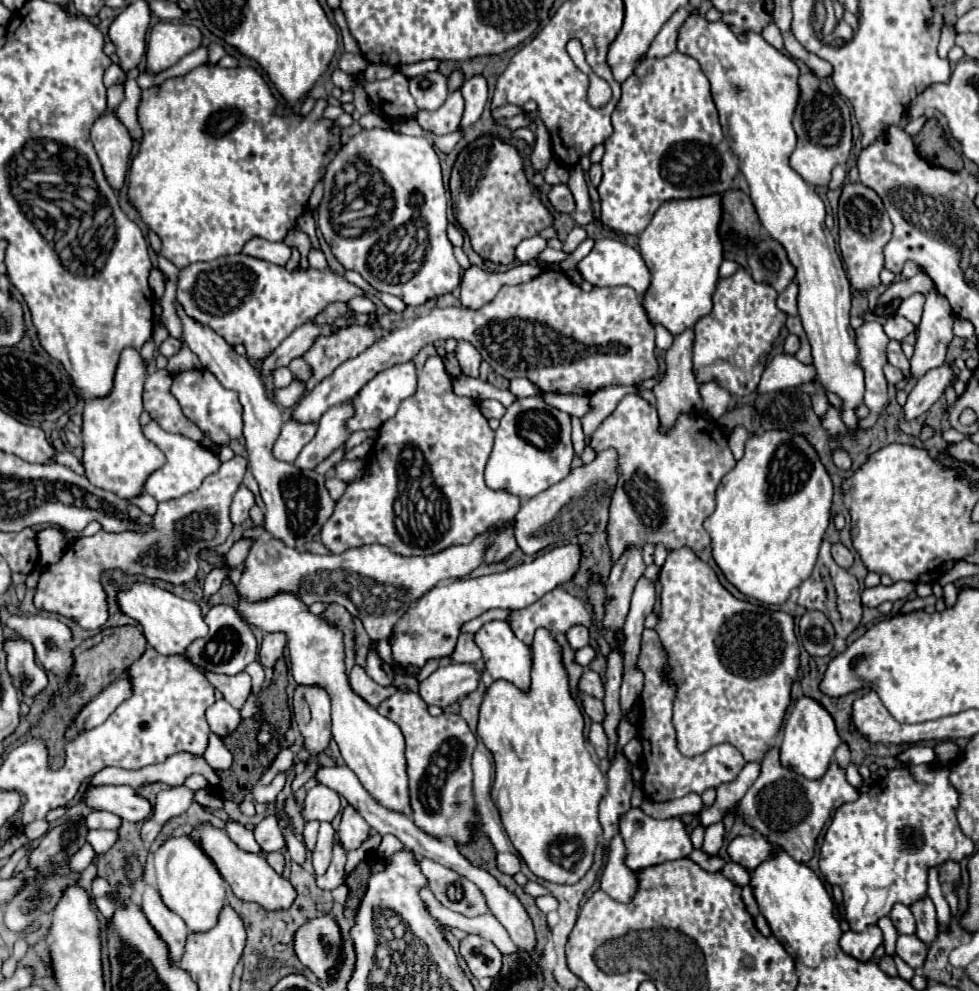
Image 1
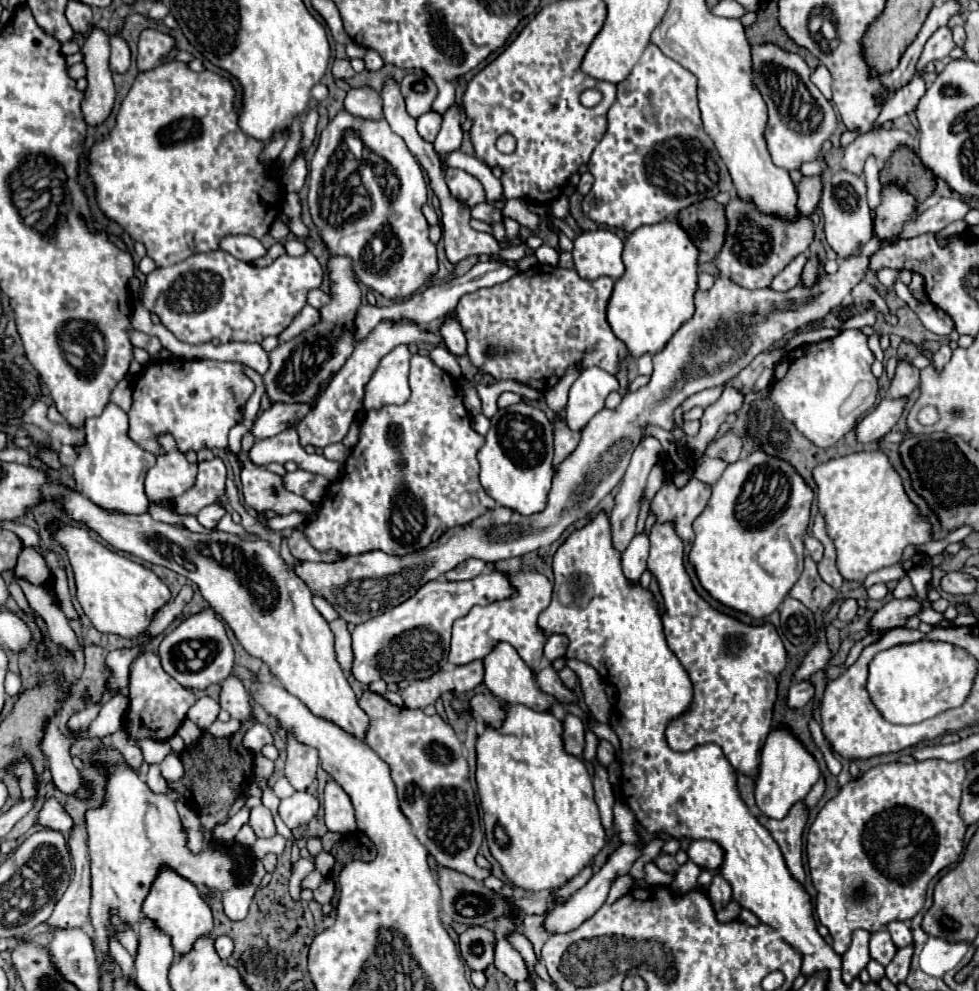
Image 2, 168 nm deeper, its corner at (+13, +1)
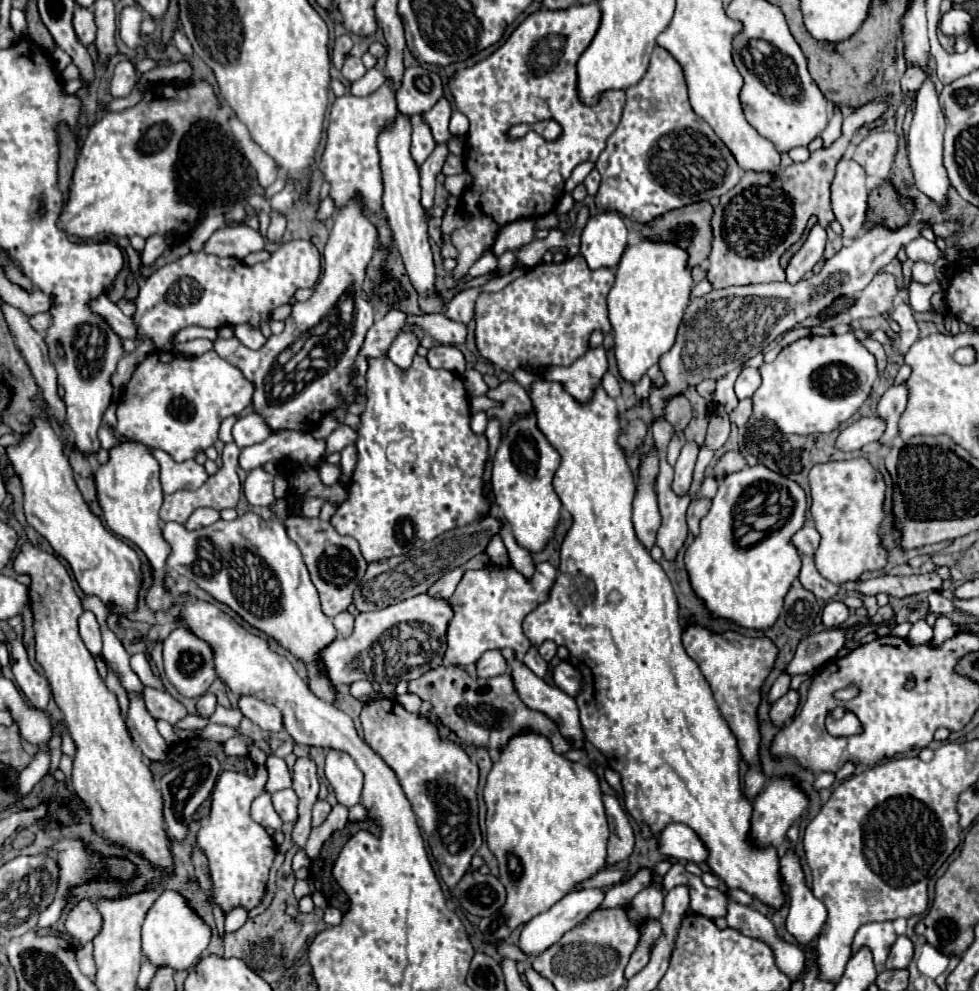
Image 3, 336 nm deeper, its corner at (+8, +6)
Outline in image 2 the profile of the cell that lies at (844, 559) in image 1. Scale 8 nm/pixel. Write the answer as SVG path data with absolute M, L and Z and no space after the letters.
M805 536L805 548L809 550L811 558L815 558L815 562L819 562L819 560L823 558L823 544L821 544L817 538Z

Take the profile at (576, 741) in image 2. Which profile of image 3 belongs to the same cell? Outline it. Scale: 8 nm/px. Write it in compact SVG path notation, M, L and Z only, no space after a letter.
M440 665L424 673L420 679L410 681L408 693L414 693L422 701L428 701L432 705L430 707L432 721L448 727L466 745L502 751L514 735L518 735L520 731L532 731L548 737L556 753L566 753L570 749L570 741L566 741L560 735L558 727L548 717L544 717L538 711L532 711L520 701L510 673L490 679L480 679L480 677L470 677L460 667Z

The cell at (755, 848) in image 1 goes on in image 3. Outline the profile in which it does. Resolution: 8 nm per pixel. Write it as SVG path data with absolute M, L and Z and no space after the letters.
M668 825L660 837L658 837L658 851L676 861L694 861L694 863L704 863L706 861L706 849L700 845L700 839L692 829L686 825Z

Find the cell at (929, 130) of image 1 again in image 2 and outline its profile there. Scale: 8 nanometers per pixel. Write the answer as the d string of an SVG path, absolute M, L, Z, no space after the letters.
M899 146L881 170L881 184L887 182L897 182L899 186L911 190L911 194L915 194L921 202L933 194L937 178L923 166L921 158L909 146Z

